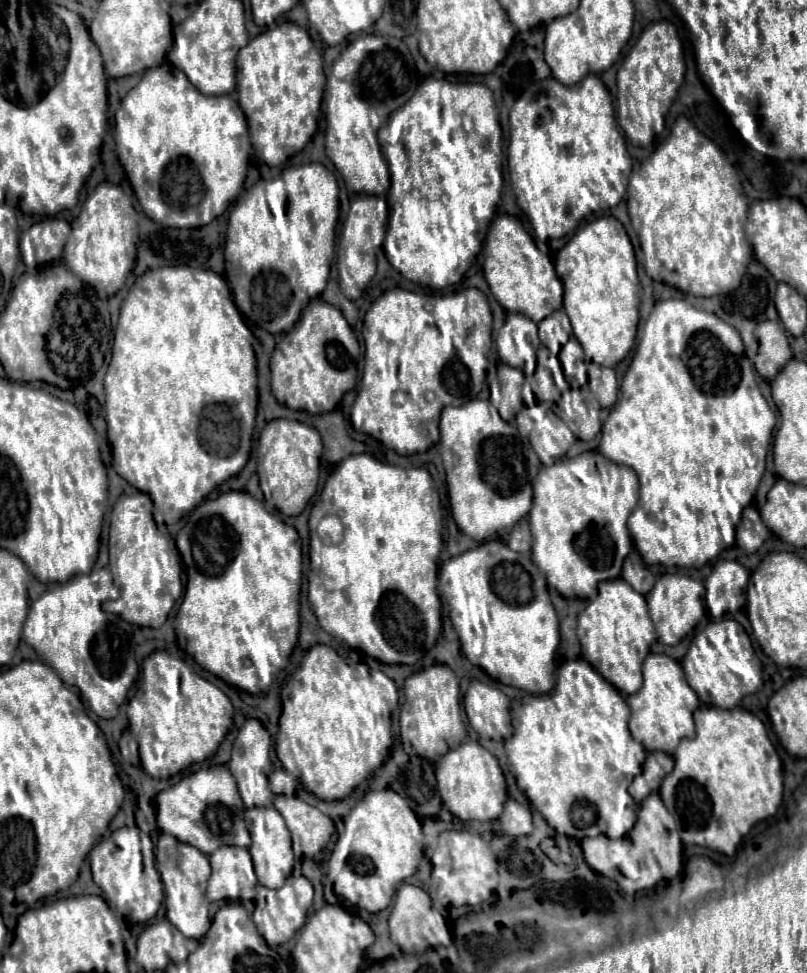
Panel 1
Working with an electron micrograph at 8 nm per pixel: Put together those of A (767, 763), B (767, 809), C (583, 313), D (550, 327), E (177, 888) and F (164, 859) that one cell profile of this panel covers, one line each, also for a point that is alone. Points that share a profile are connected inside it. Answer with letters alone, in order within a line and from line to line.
A B
C
D
E F

